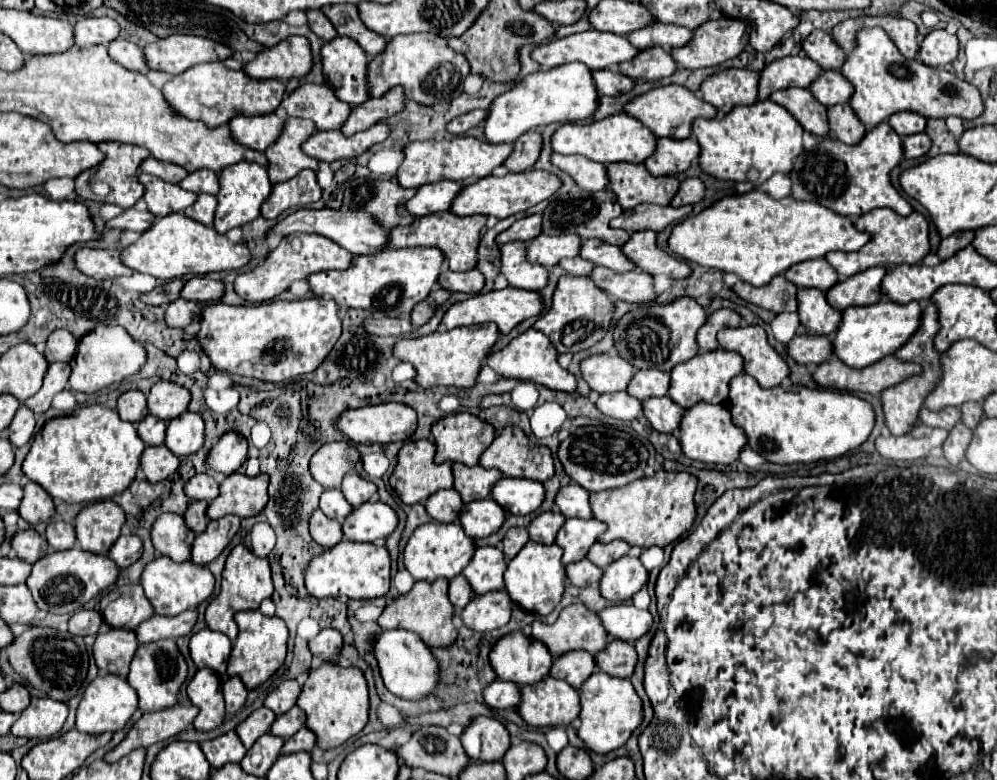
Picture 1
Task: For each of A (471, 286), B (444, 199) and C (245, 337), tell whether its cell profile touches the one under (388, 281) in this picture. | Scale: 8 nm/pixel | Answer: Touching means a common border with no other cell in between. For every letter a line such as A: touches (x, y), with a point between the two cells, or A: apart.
A: touches (439, 275)
B: apart
C: touches (326, 297)

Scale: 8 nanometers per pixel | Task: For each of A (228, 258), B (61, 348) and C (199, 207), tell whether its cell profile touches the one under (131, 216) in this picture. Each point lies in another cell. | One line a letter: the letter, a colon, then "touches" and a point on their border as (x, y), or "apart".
A: touches (150, 226)
B: apart
C: apart

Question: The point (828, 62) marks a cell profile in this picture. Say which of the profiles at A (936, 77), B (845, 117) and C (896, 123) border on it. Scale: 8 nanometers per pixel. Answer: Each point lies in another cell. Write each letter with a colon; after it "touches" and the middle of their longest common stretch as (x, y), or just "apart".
A: touches (843, 62)
B: apart
C: apart

